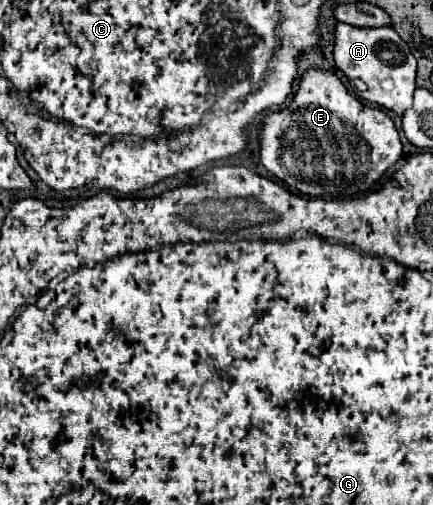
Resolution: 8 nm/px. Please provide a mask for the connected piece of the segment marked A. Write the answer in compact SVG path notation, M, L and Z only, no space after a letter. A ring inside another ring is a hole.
M338 24L334 60L350 82L362 80L368 86L364 92L360 92L364 100L388 108L398 116L402 116L412 106L412 94L416 90L416 58L392 26L384 26L382 30L362 30Z

